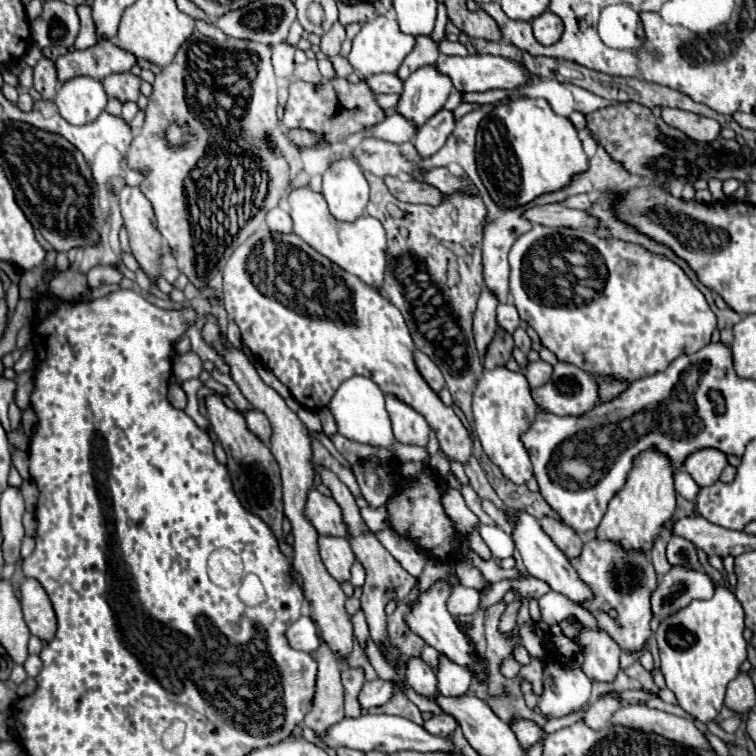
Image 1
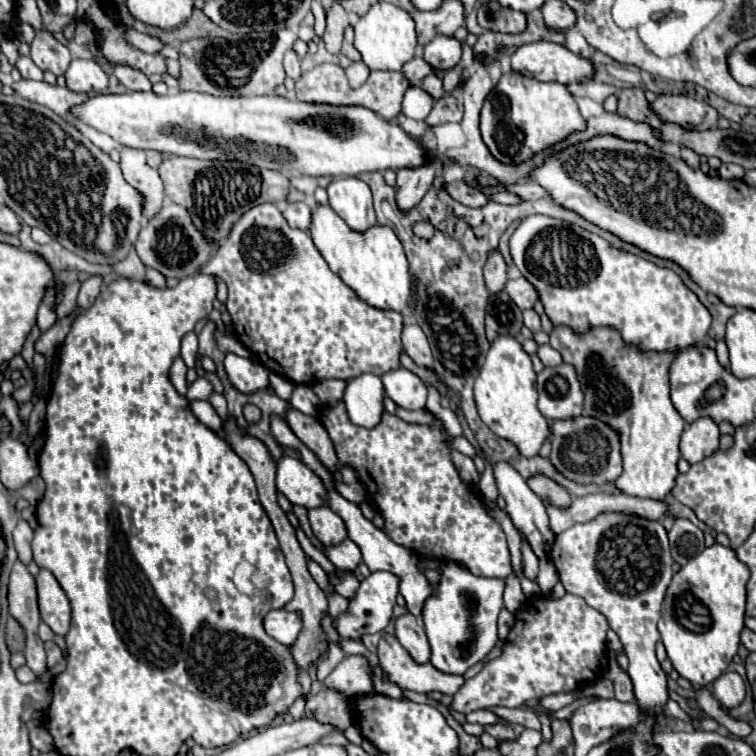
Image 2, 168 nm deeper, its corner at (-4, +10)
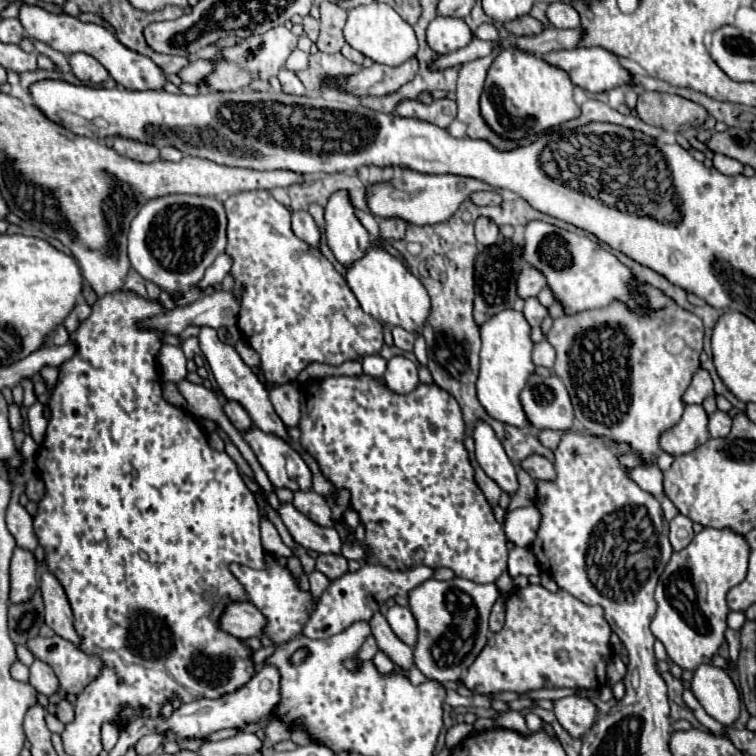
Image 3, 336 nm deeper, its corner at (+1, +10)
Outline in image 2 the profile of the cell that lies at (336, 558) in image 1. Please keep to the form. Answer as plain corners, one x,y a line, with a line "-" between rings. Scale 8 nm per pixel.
329,506
309,508
307,512
311,530
319,542
327,542
327,546
331,546
331,542
341,542
343,538
347,538
347,532
343,530
343,520

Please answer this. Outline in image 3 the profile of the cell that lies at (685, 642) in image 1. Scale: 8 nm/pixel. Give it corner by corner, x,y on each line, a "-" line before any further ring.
704,528
688,548
674,552
666,564
656,586
658,610
650,630
666,646
670,660
682,670
694,672
700,664
710,664
724,644
724,632
728,630
726,618
730,614
726,594
746,578
748,554
744,536
730,530

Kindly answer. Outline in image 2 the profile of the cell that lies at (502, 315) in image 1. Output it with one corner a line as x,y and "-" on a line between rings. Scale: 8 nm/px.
519,276
517,280
509,280
509,282
505,284
505,290
509,292
511,300
513,300
521,310
533,308
533,304
539,300
539,294
537,294
535,286
533,286
527,278
523,278
523,276

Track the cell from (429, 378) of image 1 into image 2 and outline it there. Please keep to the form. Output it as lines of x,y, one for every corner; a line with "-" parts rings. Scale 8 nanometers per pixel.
417,324
403,328
401,342
403,342
403,350
413,358
415,364
425,366
425,368
433,366
433,356
431,356
429,342
427,342
423,330

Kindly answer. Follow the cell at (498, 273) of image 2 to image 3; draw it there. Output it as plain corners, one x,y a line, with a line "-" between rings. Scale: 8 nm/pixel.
488,218
476,220
476,240
480,246
496,246
498,244
498,226

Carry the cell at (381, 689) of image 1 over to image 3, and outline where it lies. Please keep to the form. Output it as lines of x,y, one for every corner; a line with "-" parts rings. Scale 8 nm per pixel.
376,614
376,616
370,620
370,628
372,628
372,636
376,638
378,648
394,662
396,668
408,672
408,670
414,666
412,648
406,646
406,644
392,632
392,628
388,626
388,622
386,622
386,618
384,618
382,614

